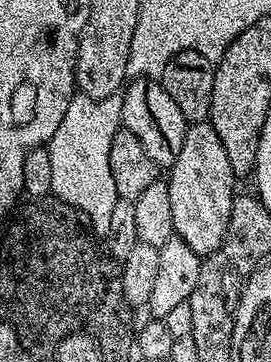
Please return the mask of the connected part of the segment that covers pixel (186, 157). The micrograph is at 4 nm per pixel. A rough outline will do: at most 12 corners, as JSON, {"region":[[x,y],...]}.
{"region":[[209,121],[168,168],[172,225],[197,255],[226,239],[236,194]]}

